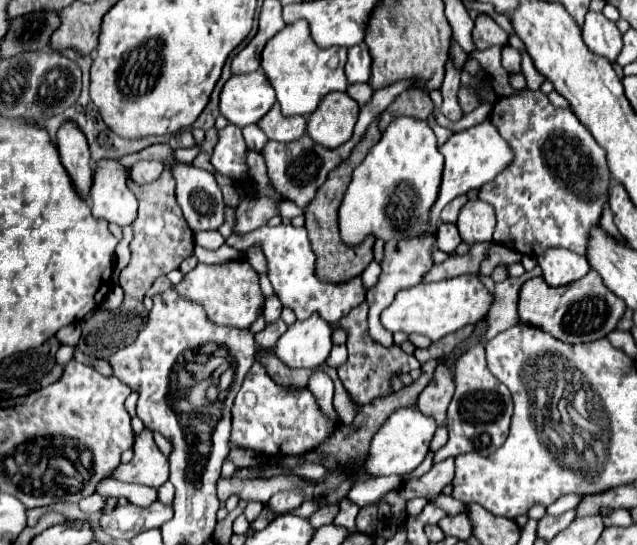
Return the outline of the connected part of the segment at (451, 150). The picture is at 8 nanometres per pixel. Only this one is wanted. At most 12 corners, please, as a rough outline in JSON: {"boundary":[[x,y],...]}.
{"boundary":[[490,120],[452,134],[432,226],[514,158]]}

